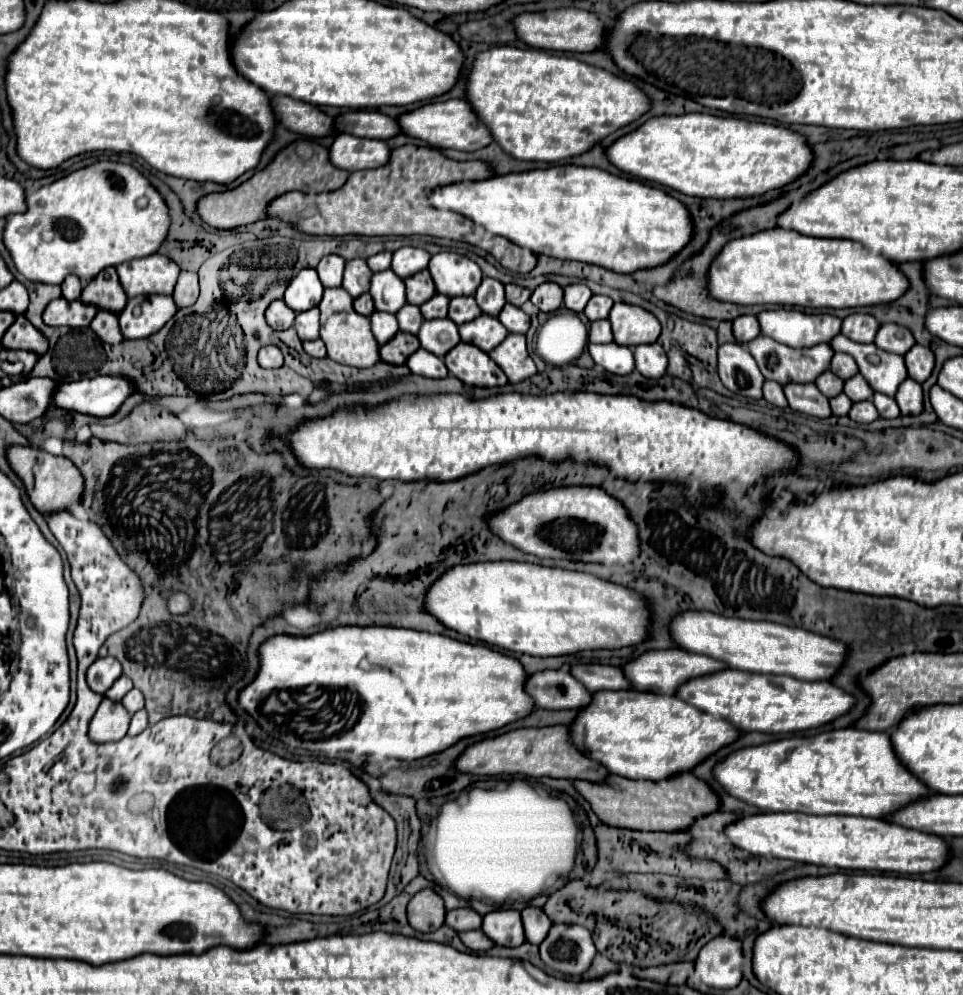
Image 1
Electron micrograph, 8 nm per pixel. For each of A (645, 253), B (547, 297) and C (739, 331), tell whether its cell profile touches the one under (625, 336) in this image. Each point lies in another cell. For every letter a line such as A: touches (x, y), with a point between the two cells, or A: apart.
A: apart
B: apart
C: apart

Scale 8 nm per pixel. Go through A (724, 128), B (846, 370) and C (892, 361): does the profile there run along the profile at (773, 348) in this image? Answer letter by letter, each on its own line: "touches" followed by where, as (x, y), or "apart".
A: apart
B: touches (830, 360)
C: touches (831, 347)

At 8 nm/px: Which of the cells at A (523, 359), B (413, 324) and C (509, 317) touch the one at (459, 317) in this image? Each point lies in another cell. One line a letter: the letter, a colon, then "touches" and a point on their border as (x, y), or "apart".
A: apart
B: apart
C: apart

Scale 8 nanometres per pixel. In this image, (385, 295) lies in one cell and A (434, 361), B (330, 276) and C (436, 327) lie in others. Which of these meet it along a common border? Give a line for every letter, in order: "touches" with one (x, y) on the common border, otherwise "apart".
A: apart
B: apart
C: apart

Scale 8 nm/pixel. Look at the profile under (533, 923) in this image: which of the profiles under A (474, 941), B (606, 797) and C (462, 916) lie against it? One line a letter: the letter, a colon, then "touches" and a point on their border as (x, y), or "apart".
A: apart
B: apart
C: apart

